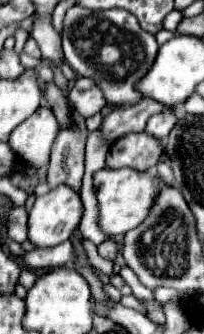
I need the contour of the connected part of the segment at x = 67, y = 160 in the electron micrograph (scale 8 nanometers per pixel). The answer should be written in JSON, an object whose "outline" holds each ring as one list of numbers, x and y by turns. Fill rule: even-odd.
{"outline":[[75,114,75,118,79,120,77,132,63,128,61,134,57,136,57,142,53,144,53,154,51,154,49,174,47,174,49,186,69,184,75,190,81,188,87,128,85,122,79,118,79,114]]}

